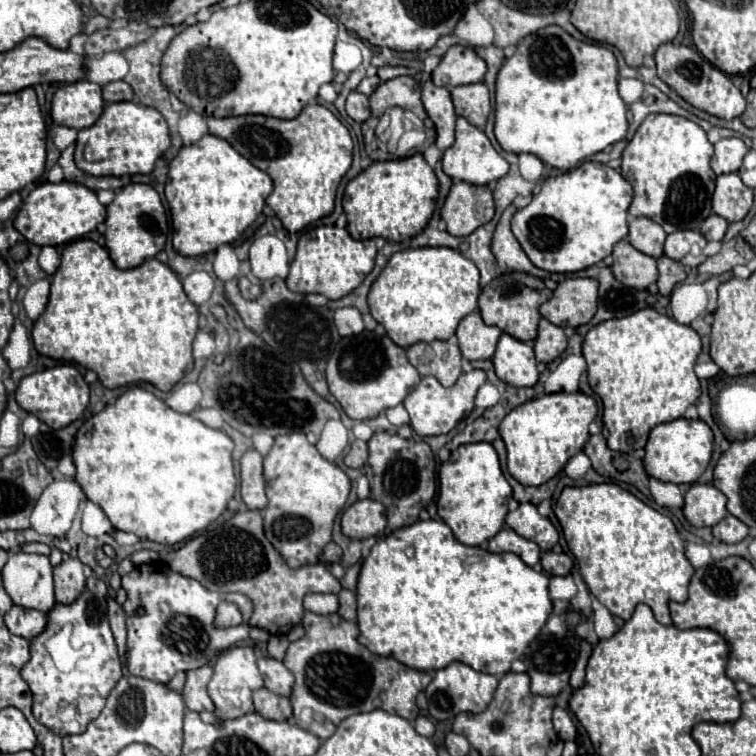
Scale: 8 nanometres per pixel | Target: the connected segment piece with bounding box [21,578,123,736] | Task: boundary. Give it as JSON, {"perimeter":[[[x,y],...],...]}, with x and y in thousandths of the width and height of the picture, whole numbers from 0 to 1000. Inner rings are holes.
{"perimeter":[[[115,765],[112,783],[91,802],[75,799],[65,810],[65,828],[57,839],[41,847],[41,873],[30,881],[28,892],[30,899],[38,905],[44,915],[44,947],[62,960],[70,971],[89,974],[89,971],[107,971],[112,968],[115,958],[128,950],[139,934],[144,915],[152,910],[155,899],[163,894],[160,873],[155,865],[155,854],[142,823],[142,775],[136,767]],[[86,825],[97,825],[102,831],[102,849],[112,852],[104,862],[110,865],[99,884],[91,889],[81,889],[67,865],[60,860],[60,847],[75,839]]]}

